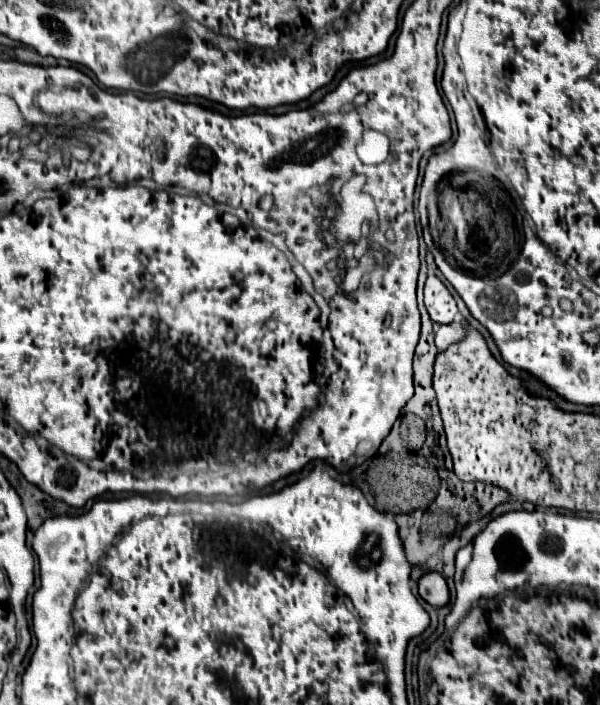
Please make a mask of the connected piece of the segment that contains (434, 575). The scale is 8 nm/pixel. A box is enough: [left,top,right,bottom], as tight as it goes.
[418,572,450,606]

